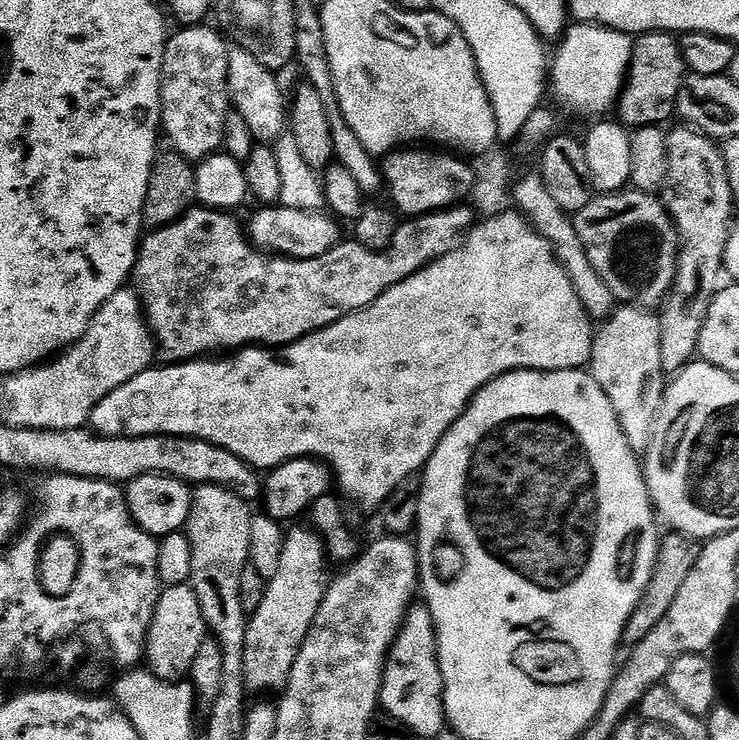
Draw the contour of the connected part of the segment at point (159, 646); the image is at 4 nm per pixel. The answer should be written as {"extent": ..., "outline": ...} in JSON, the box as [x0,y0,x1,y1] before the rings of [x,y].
{"extent":[144,584,206,682],"outline":[[[188,584],[164,588],[160,593],[154,618],[150,622],[150,630],[144,647],[144,660],[147,671],[169,682],[180,682],[191,673],[194,658],[198,658],[198,650],[206,638],[206,629],[202,610],[198,606],[198,598]]]}

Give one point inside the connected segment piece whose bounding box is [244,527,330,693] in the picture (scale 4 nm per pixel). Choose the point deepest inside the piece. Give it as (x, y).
(275, 633)

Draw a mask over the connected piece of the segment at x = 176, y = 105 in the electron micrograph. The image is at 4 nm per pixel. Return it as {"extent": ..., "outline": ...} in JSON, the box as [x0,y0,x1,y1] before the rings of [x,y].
{"extent":[160,26,230,162],"outline":[[[184,26],[167,37],[160,75],[160,122],[163,135],[168,135],[171,151],[189,162],[215,156],[224,147],[224,127],[230,111],[228,98],[228,58],[226,40],[215,27]]]}

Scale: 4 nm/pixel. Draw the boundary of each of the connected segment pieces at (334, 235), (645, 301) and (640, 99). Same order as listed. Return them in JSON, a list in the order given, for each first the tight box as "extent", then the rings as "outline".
[{"extent":[246,206,341,260],"outline":[[[264,206],[256,211],[260,212],[254,213],[252,221],[246,224],[246,235],[252,247],[265,254],[289,260],[309,260],[322,258],[322,254],[334,250],[341,243],[341,225],[323,211],[302,212],[283,206]]]},{"extent":[574,190,680,310],"outline":[[[635,190],[600,194],[575,213],[574,223],[590,266],[610,286],[610,294],[614,294],[617,302],[645,310],[663,305],[676,277],[680,241],[668,212],[656,196]]]},{"extent":[624,32,686,129],"outline":[[[645,32],[635,41],[630,79],[626,84],[624,112],[628,112],[629,129],[660,126],[673,119],[676,99],[686,79],[684,55],[675,35],[667,32]]]}]

